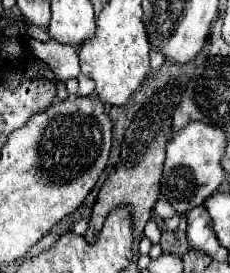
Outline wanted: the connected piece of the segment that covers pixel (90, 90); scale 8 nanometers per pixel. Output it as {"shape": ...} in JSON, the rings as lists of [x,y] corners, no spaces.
{"shape":[[[80,74],[77,79],[79,81],[79,87],[76,96],[92,96],[94,94],[95,89],[95,84],[93,80],[91,80],[88,76],[85,76],[85,74]]]}

